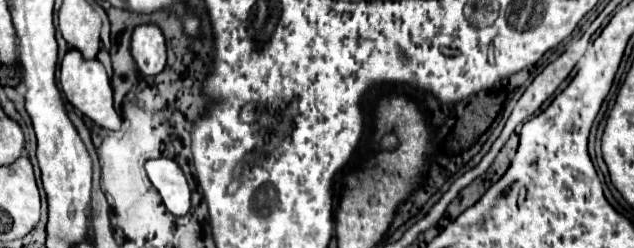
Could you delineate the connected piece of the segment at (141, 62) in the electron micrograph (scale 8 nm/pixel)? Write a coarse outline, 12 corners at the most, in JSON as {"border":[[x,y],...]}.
{"border":[[157,24],[133,30],[131,54],[145,76],[165,68]]}

